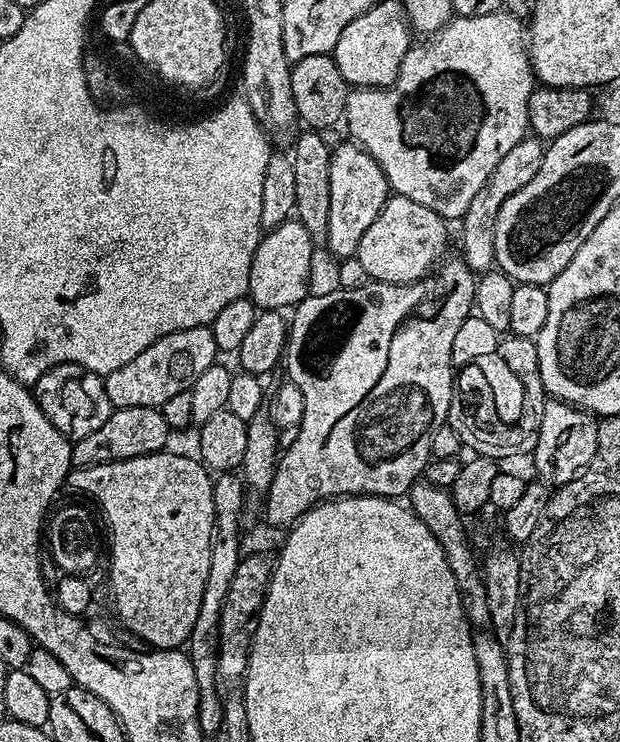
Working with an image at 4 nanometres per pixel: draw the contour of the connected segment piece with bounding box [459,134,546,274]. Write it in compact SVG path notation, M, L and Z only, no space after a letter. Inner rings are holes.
M531 134L525 136L522 142L518 142L518 146L513 146L507 152L502 158L502 162L498 162L498 166L494 169L494 174L490 174L486 186L482 186L482 190L478 190L478 194L474 194L474 199L462 217L464 229L460 232L459 252L473 274L493 271L496 263L494 226L498 218L498 210L502 210L502 202L506 202L506 198L510 194L522 190L522 186L526 186L526 182L530 182L530 178L534 178L534 174L538 174L538 166L542 166L545 147L545 141Z

